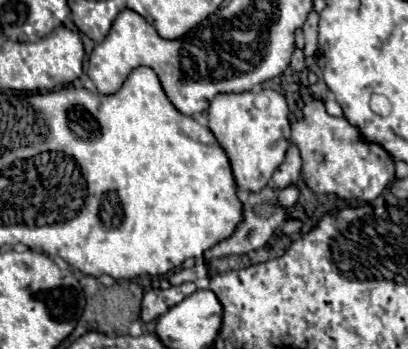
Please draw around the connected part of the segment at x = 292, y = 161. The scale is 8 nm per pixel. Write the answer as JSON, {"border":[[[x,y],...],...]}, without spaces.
{"border":[[[290,145],[286,159],[282,161],[282,165],[272,175],[272,185],[276,185],[276,189],[284,189],[288,185],[294,185],[300,179],[300,169],[302,169],[300,151],[296,145]]]}

